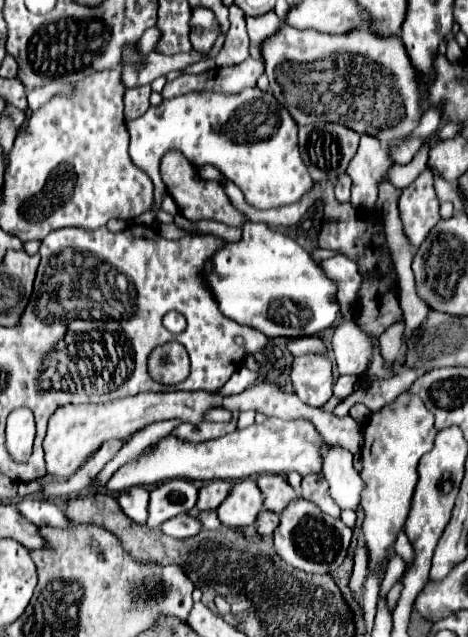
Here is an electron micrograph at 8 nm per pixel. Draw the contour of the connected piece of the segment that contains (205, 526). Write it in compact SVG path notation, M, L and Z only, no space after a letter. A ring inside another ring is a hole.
M193 508L193 510L189 510L187 512L189 516L193 516L199 524L201 524L201 530L219 530L219 528L223 528L223 524L219 522L219 518L217 518L217 512L205 512L205 510L197 510L197 508Z

